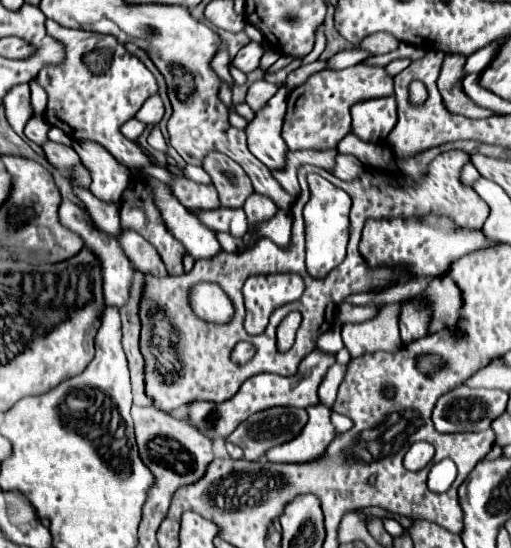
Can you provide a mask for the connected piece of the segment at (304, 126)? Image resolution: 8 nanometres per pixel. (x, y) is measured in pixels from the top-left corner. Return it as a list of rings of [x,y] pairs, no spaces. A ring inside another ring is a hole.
[[[356,64],[344,70],[324,70],[308,78],[302,86],[290,92],[288,108],[282,124],[282,138],[288,150],[328,150],[350,132],[350,108],[356,102],[370,98],[384,98],[394,94],[394,80],[384,68]]]

